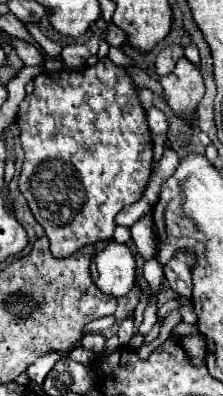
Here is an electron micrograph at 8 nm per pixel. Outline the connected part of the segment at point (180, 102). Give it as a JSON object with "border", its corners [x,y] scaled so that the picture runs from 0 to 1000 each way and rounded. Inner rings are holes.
{"border":[[[816,144],[762,189],[717,194],[717,210],[735,220],[735,245],[762,275],[798,295],[852,306],[915,240],[915,210],[888,169]]]}

